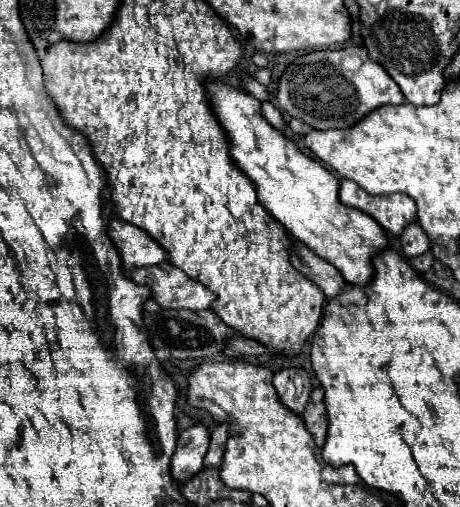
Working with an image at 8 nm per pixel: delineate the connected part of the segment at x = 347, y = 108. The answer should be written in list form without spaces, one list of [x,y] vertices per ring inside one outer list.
[[[347,46],[343,50],[319,50],[299,56],[281,76],[279,94],[281,110],[291,118],[299,118],[315,130],[351,128],[369,112],[393,104],[405,104],[405,96],[395,80],[373,60],[369,60],[363,46]]]

